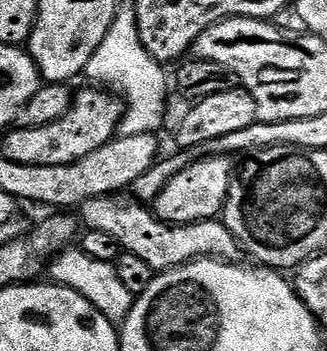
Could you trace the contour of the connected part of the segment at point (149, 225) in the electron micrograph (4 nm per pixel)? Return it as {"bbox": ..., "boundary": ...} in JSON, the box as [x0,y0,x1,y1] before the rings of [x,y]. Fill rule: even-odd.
{"bbox":[78,196,241,272],"boundary":[[[119,196],[94,198],[78,207],[78,217],[86,229],[113,236],[122,253],[138,256],[157,272],[176,270],[179,266],[186,266],[188,262],[198,262],[200,258],[235,260],[241,254],[239,243],[221,220],[170,226],[155,215],[154,209],[143,204],[132,204],[130,201],[122,202],[123,200]]]}

